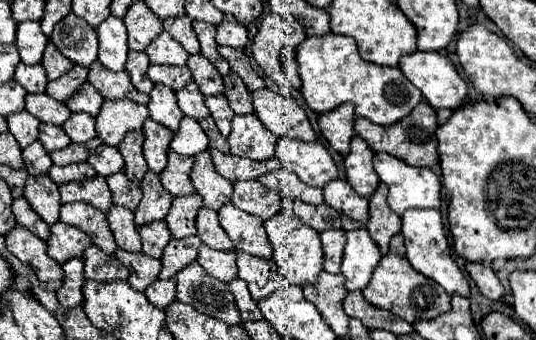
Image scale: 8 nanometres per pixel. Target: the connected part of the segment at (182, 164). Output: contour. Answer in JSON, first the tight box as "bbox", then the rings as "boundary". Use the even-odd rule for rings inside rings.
{"bbox":[159,151,195,197],"boundary":[[[169,151],[167,157],[169,157],[169,163],[163,169],[163,173],[159,175],[165,191],[171,193],[173,197],[193,193],[195,189],[193,189],[191,179],[189,179],[189,173],[193,167],[193,157],[185,157],[185,155],[179,155],[175,151]]]}

